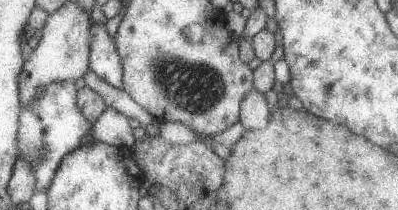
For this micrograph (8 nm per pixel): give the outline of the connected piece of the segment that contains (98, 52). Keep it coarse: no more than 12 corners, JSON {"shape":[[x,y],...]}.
{"shape":[[91,21],[88,69],[120,89],[122,63],[105,25]]}

